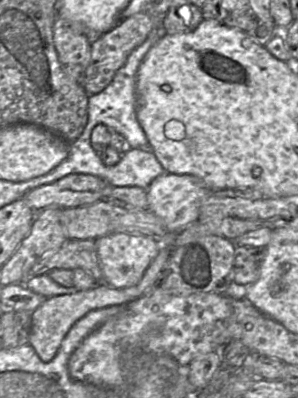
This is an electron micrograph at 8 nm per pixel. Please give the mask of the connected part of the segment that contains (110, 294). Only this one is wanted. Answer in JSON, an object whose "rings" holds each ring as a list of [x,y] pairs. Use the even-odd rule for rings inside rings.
{"rings":[[[161,246],[157,257],[144,273],[141,281],[132,287],[115,289],[105,283],[99,283],[86,291],[73,289],[69,294],[48,298],[31,313],[30,334],[27,343],[33,347],[42,361],[50,361],[72,325],[87,313],[115,305],[124,305],[151,291],[172,251],[172,247]]]}

